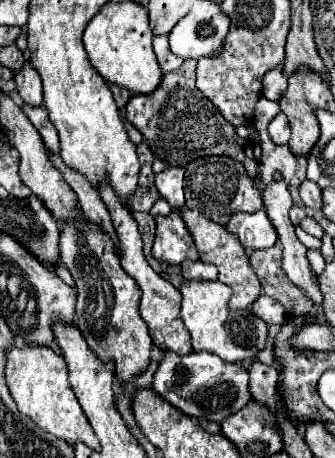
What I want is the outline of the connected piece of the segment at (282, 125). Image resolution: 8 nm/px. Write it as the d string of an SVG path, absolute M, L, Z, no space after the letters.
M278 113L270 123L268 123L268 133L270 139L278 145L284 145L290 137L290 129L288 129L288 119L284 117L284 113Z

